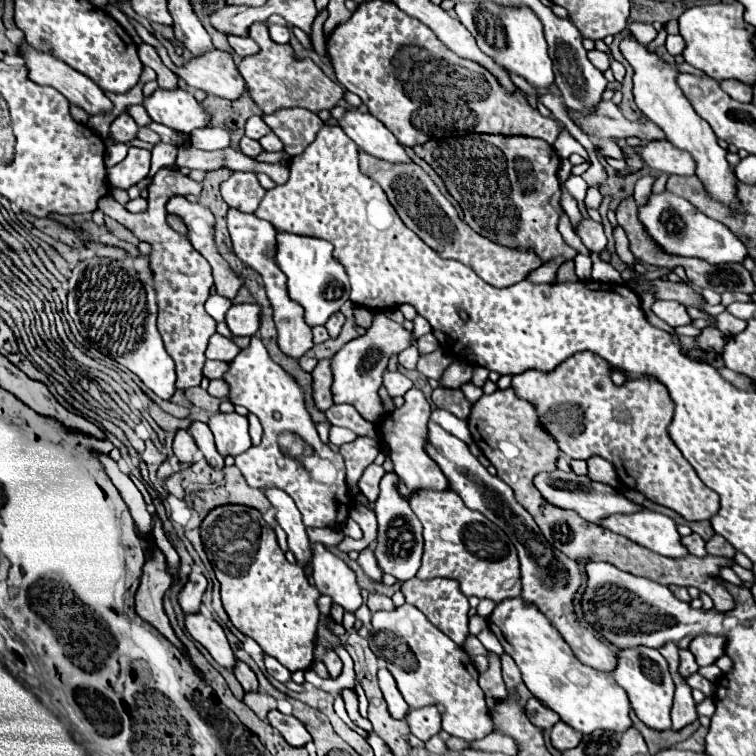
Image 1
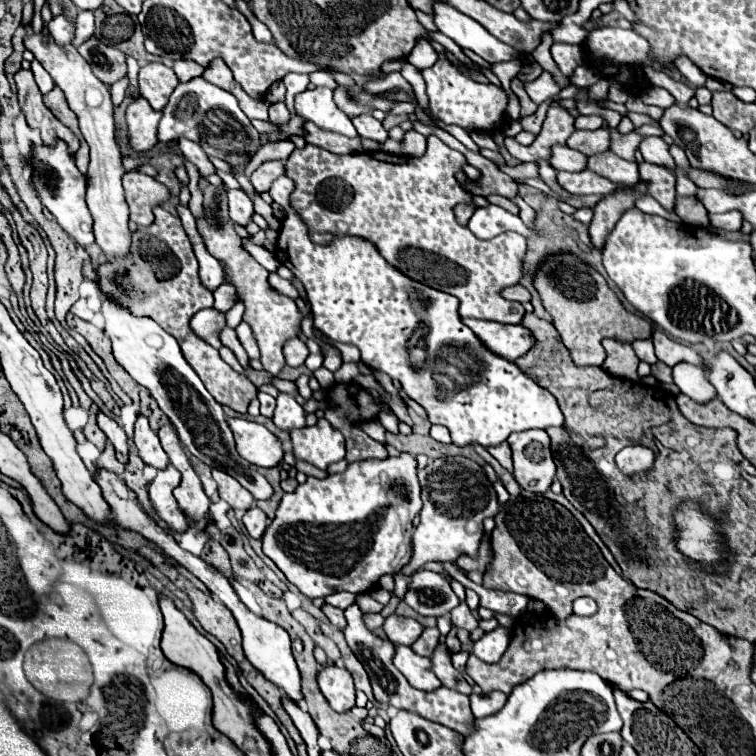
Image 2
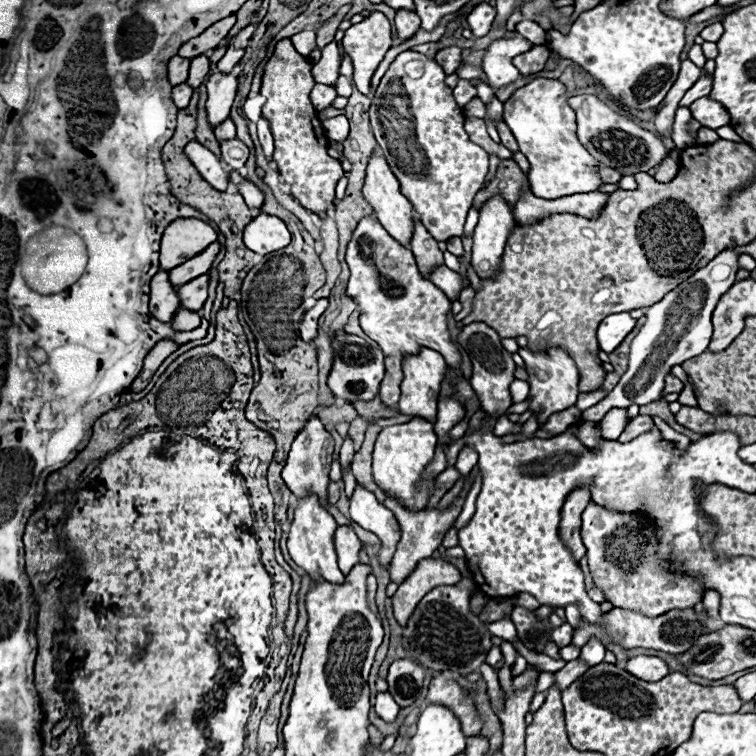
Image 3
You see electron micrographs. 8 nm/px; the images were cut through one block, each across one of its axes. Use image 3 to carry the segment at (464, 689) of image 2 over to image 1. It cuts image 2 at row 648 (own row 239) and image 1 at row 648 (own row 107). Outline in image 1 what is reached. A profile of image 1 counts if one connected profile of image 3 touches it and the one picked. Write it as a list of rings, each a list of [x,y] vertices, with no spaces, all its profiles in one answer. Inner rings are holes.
[[[404,604],[392,612],[372,612],[370,648],[382,660],[412,708],[438,706],[442,730],[462,740],[478,740],[492,732],[484,692],[478,686],[478,672],[470,656],[440,632],[418,608]]]

